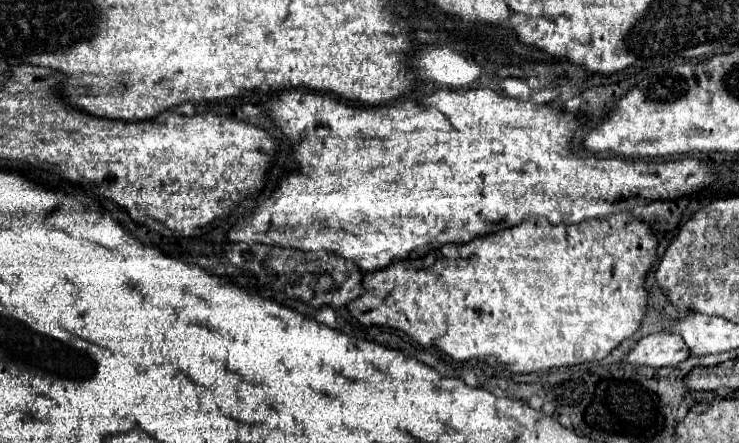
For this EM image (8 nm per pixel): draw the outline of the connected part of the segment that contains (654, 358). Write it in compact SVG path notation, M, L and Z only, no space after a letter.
M657 332L643 336L635 348L629 350L629 354L623 358L625 364L637 364L637 366L677 366L679 362L687 360L687 346L683 344L679 334L671 332Z

